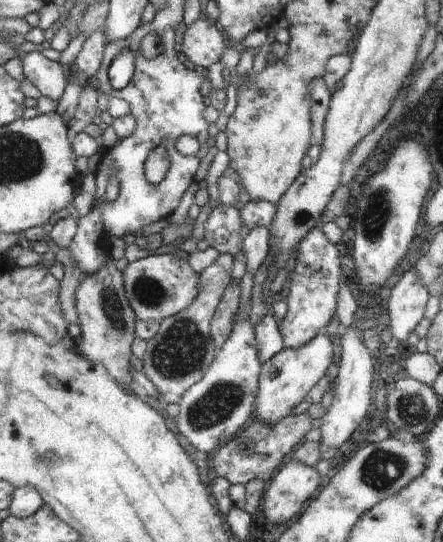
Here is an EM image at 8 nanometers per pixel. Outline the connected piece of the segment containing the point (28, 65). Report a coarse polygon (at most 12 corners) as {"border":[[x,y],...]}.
{"border":[[42,52],[21,57],[24,78],[60,102],[68,81]]}

